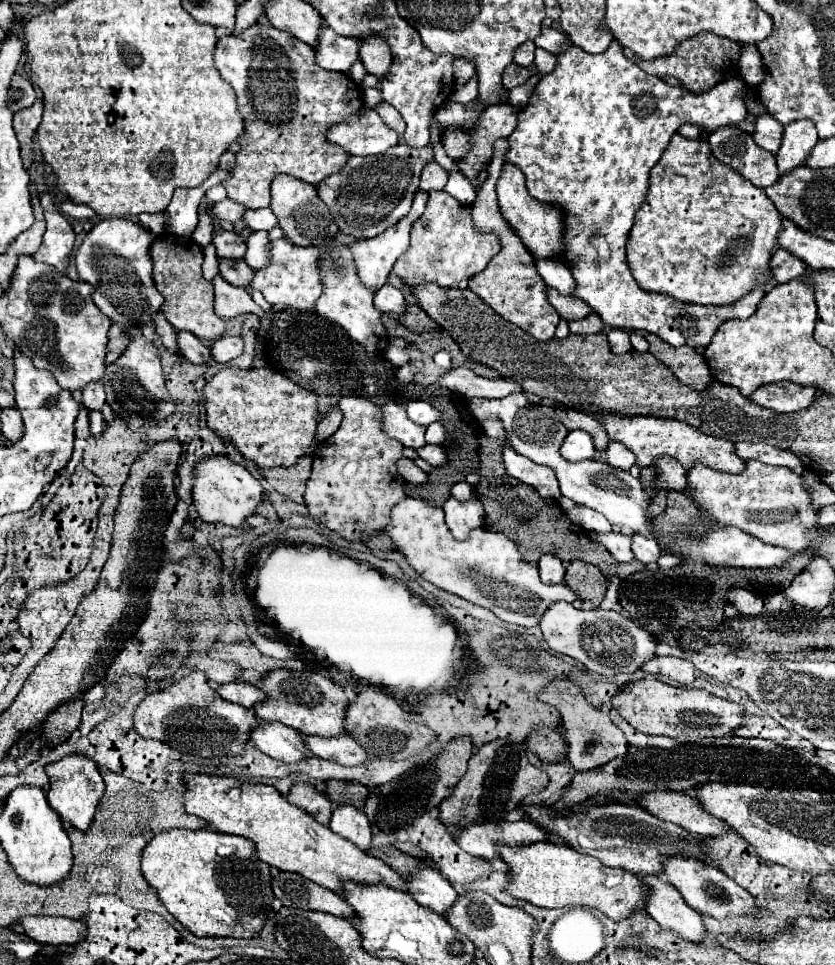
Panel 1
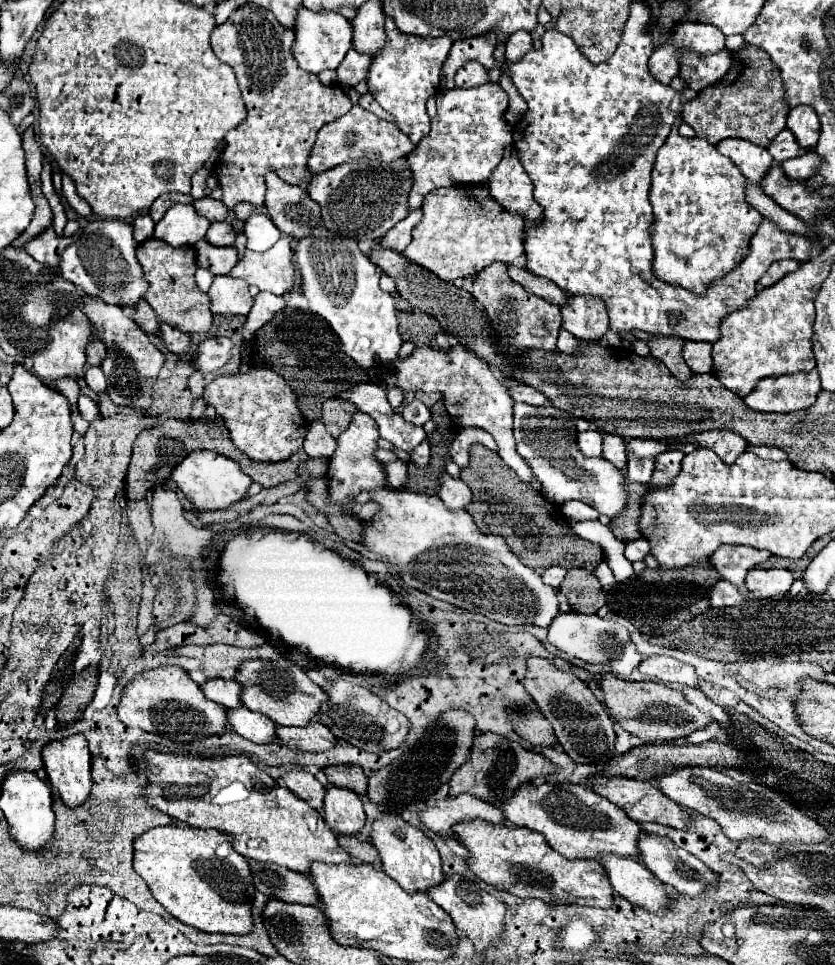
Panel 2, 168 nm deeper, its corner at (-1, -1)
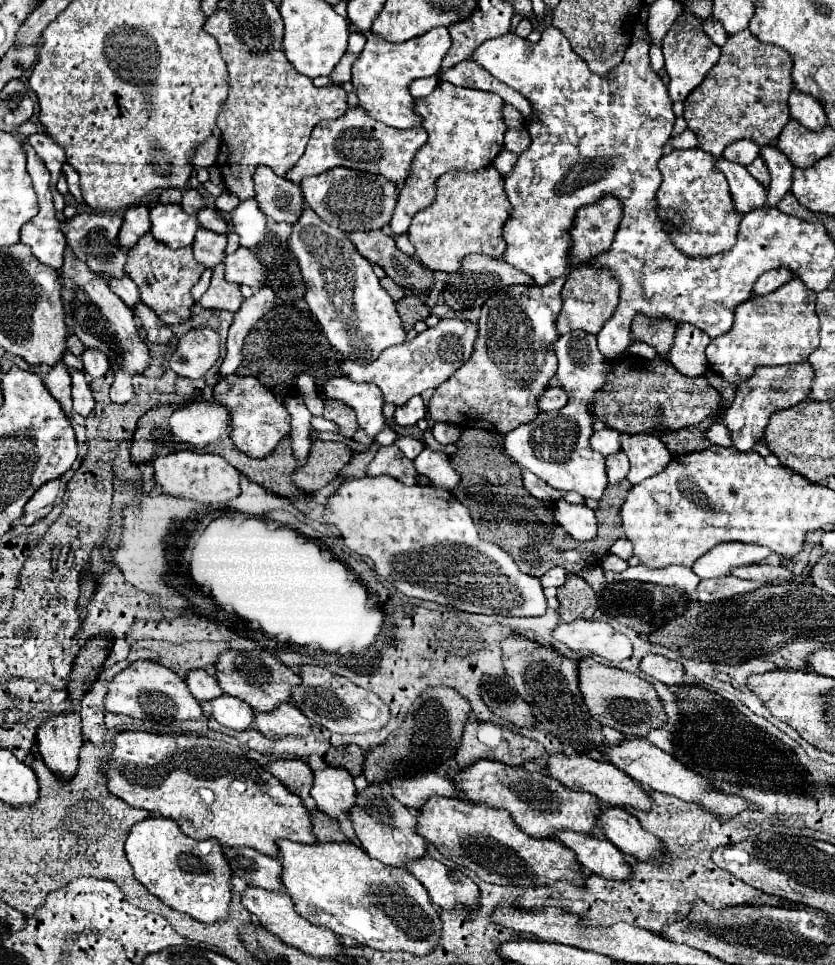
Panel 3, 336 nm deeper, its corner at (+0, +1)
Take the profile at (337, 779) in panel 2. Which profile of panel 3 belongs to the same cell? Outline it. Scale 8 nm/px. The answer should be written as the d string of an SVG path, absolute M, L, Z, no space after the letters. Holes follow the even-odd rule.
M350 744L346 748L330 748L330 752L326 752L324 756L326 764L330 766L340 766L346 768L352 776L358 776L362 772L362 762L364 762L364 752Z

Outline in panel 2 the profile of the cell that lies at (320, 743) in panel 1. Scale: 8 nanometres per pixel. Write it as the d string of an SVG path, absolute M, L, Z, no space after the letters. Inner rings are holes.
M311 722L303 728L277 726L277 738L291 750L303 752L323 752L339 744L335 734L331 734L331 730L327 730L327 726L323 726L321 722Z

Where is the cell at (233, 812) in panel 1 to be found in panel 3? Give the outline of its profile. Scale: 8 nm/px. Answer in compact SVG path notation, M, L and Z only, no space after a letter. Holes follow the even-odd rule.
M138 730L120 732L120 734L116 734L116 738L112 742L112 754L108 758L108 764L104 766L104 774L108 778L106 784L108 784L110 794L114 794L116 798L122 798L126 804L130 804L134 808L144 808L144 810L154 812L162 818L174 820L180 826L180 830L186 836L192 836L194 840L218 840L222 846L248 846L248 848L254 848L254 850L258 850L262 854L268 854L268 856L278 854L276 840L280 840L280 838L288 838L288 840L294 840L294 842L300 842L300 844L314 844L316 842L316 838L312 834L310 814L302 806L302 800L298 796L294 796L292 792L288 792L288 788L278 778L274 778L270 772L266 772L266 768L262 768L260 764L250 760L240 746L234 746L234 744L228 744L228 742L218 742L218 740L210 740L210 738L204 738L204 736L186 736L186 734L184 736L166 736L166 734L152 734L152 732L138 732Z

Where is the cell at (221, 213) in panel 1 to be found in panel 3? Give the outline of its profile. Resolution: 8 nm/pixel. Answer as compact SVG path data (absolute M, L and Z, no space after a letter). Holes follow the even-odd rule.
M184 190L182 192L182 202L180 202L182 210L188 214L196 214L198 210L204 208L204 200L196 190Z

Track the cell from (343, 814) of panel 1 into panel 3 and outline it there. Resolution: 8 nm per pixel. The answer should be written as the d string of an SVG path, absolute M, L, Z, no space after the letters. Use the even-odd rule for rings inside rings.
M326 766L322 770L314 770L312 798L316 800L318 810L332 818L342 818L356 802L354 780L344 768Z

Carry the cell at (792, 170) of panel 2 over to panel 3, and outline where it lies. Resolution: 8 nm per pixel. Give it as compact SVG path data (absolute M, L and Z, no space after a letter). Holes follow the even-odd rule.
M762 146L760 148L760 158L766 162L768 170L770 170L770 190L766 196L766 206L774 208L778 204L778 200L790 192L792 186L792 170L794 166L790 164L790 160L774 146Z

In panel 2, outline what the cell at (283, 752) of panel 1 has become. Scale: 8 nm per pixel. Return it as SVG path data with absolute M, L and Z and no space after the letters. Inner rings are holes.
M245 706L229 710L229 724L231 728L241 734L243 738L255 742L255 744L267 744L267 742L275 742L275 722L271 722L271 718L259 714L259 712L251 712Z

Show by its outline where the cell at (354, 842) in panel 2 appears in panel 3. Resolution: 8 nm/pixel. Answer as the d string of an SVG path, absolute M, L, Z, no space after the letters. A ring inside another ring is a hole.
M320 810L310 812L310 818L312 818L312 832L318 842L344 842L346 840L344 834L340 832L336 818L330 818Z

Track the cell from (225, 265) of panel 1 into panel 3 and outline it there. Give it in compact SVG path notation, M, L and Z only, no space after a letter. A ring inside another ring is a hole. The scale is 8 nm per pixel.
M198 228L196 238L194 238L194 258L206 266L206 268L214 268L216 264L220 264L224 260L224 248L226 248L226 234L216 234L210 232L208 228Z

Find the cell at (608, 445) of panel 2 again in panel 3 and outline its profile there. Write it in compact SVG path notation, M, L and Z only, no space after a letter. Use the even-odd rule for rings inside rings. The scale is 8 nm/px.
M618 452L618 454L612 454L606 458L606 472L608 472L608 482L610 484L620 484L626 474L628 474L628 460L626 460L626 454L624 452Z

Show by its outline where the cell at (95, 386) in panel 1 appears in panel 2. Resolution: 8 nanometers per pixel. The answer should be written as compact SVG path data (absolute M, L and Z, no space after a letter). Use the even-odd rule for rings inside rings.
M99 366L87 368L87 372L85 372L85 382L87 382L87 386L91 388L91 392L95 392L95 394L105 392L105 376L103 376L103 372L101 372Z

